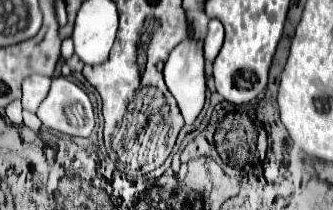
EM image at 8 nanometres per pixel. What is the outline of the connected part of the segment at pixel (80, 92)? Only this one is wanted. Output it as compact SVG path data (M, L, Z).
M62 75L52 79L50 93L40 103L36 115L48 129L70 137L88 137L94 129L90 97L84 93L84 89Z

